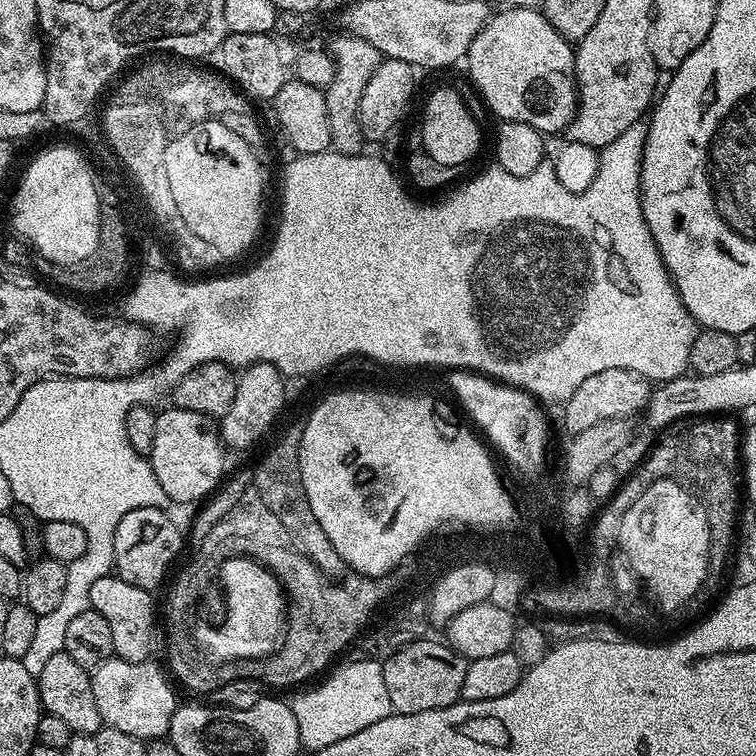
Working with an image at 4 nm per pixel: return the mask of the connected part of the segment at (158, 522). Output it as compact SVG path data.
M142 508L122 518L114 534L114 572L139 588L156 590L164 580L172 559L180 552L180 528L167 516L167 511Z

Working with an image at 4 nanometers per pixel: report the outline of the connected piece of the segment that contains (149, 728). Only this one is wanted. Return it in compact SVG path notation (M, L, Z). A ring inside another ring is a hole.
M111 659L102 662L91 673L94 702L98 702L98 714L102 714L105 725L114 730L122 730L122 734L130 734L145 742L167 737L168 727L175 714L178 701L168 685L169 677L153 662L126 662L125 660Z

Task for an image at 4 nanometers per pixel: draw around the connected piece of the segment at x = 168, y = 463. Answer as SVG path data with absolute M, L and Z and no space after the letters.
M168 406L165 412L156 412L157 429L150 455L154 478L162 482L162 490L169 501L188 504L191 500L203 501L216 492L224 472L225 445L218 424L213 417L194 410Z

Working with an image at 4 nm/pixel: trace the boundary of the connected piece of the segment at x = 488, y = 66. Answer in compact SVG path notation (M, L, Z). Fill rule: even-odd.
M508 8L491 17L488 25L474 38L466 57L468 72L476 83L482 99L501 121L513 120L534 126L541 134L563 133L576 116L578 93L576 91L576 49L546 19L543 12L532 8Z

